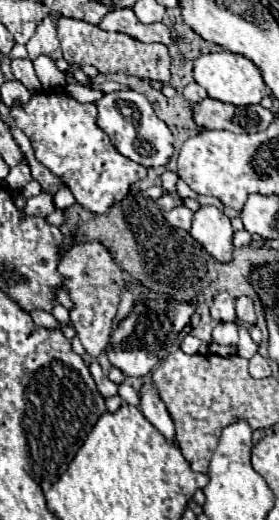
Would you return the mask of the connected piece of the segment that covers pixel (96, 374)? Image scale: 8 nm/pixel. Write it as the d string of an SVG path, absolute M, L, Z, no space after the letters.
M90 363L88 367L90 367L90 373L92 373L92 377L94 377L96 385L98 385L98 391L102 393L102 397L104 397L104 399L118 395L118 385L116 385L116 383L112 383L110 379L106 379L106 377L102 375L102 369L100 369L100 365L98 365L98 363Z

